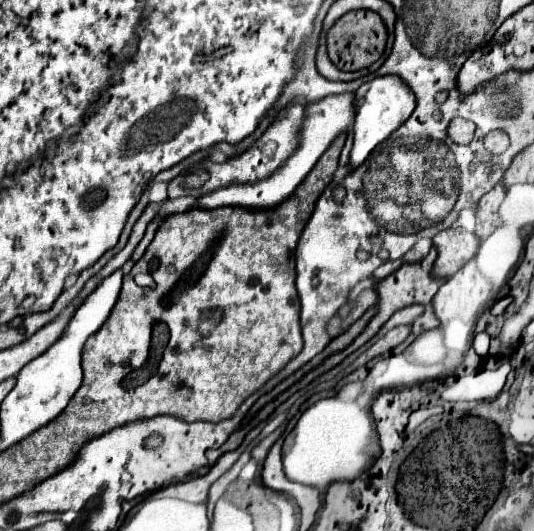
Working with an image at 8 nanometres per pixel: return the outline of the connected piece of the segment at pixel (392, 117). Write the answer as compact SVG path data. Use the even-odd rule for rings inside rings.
M377 76L369 82L365 82L357 90L357 114L355 114L355 142L351 150L349 166L357 168L365 162L365 158L371 154L371 150L381 144L385 138L391 136L415 110L415 94L411 94L411 88L399 78L399 76Z

